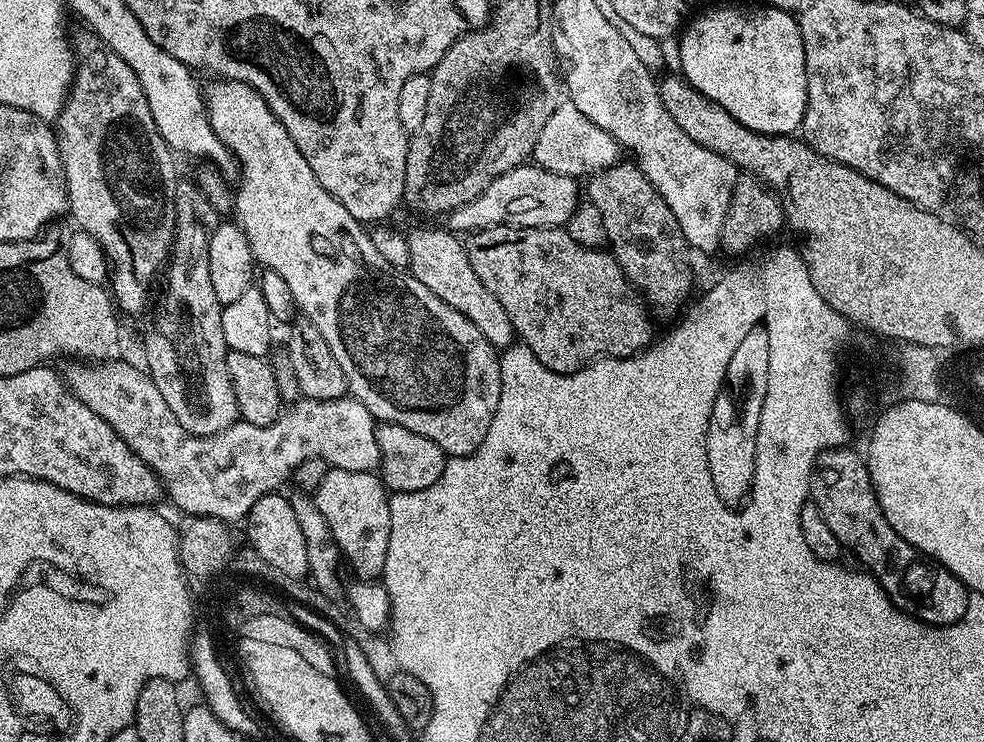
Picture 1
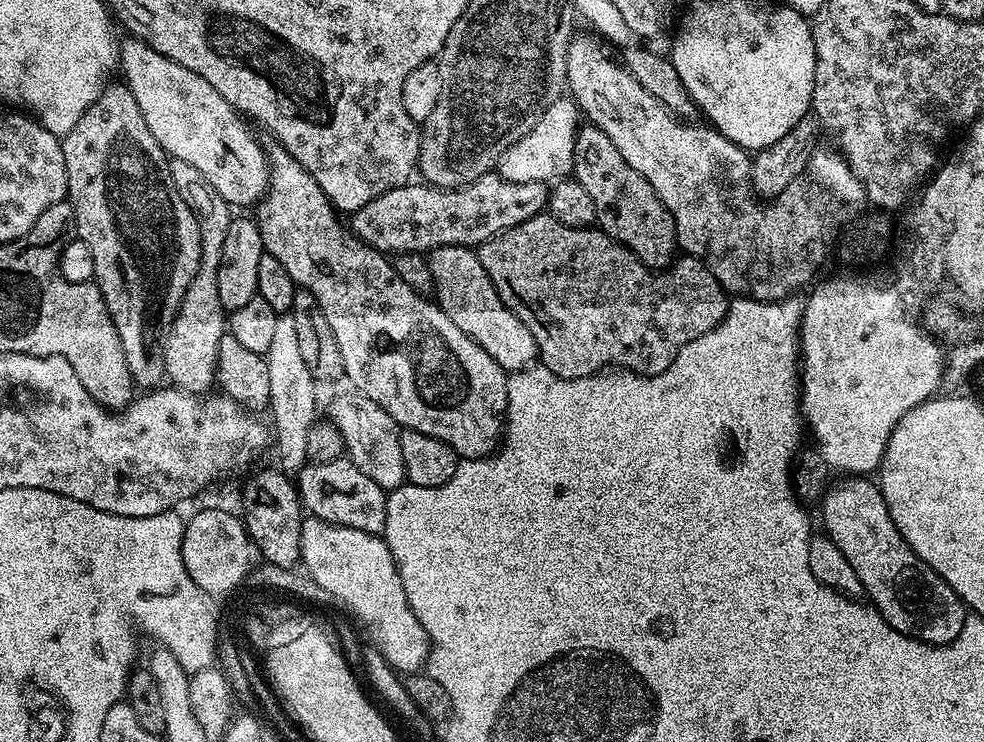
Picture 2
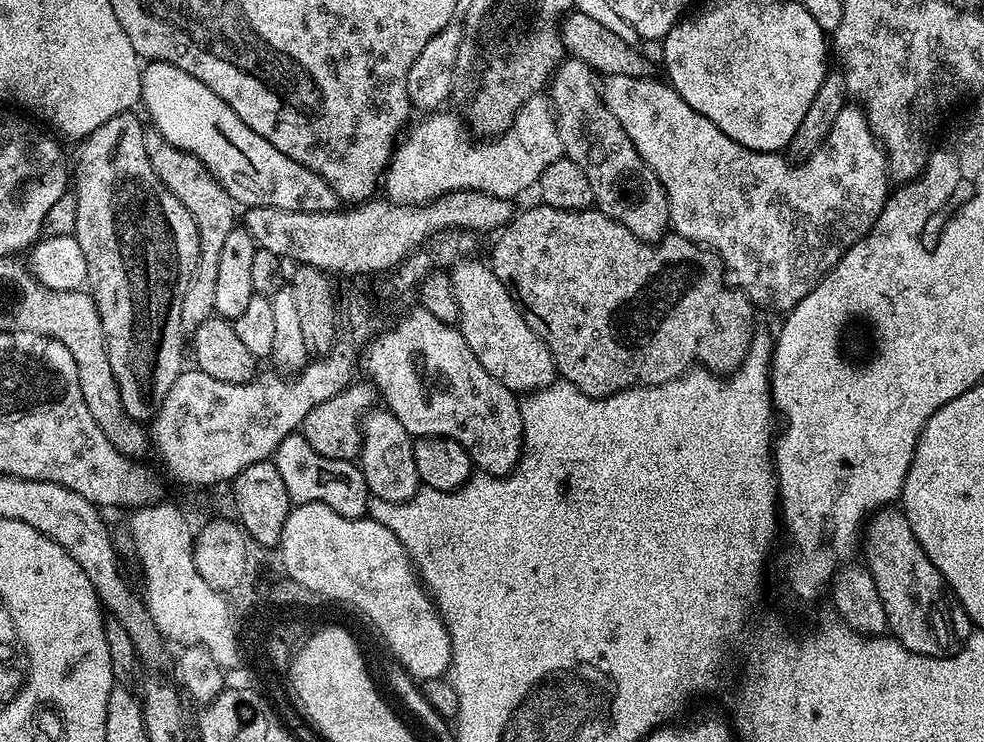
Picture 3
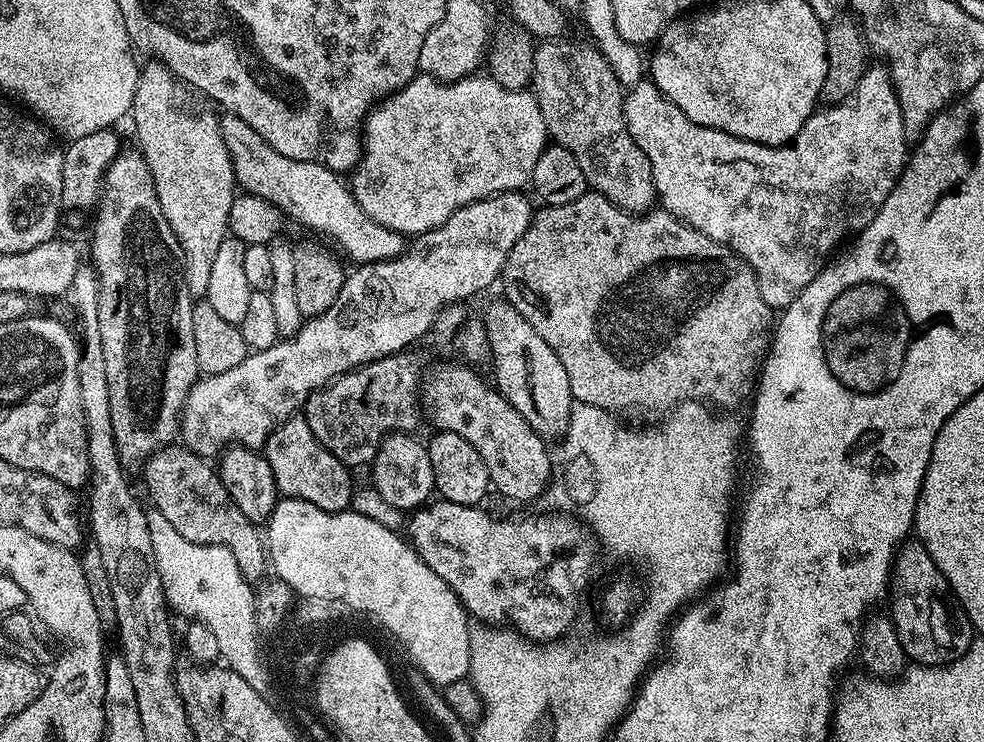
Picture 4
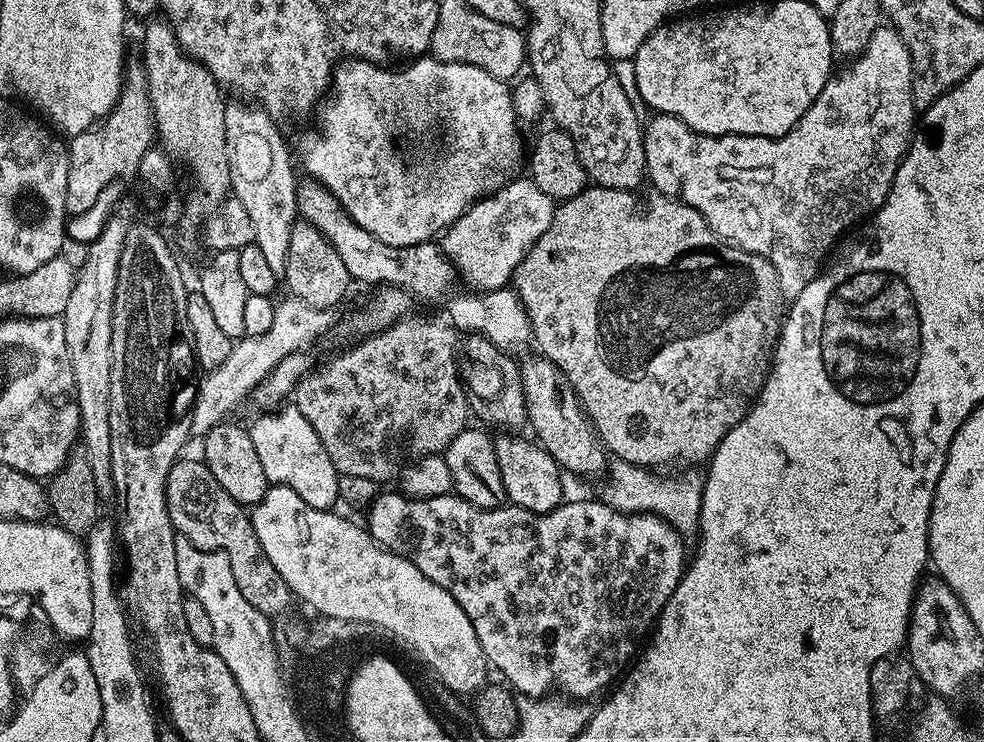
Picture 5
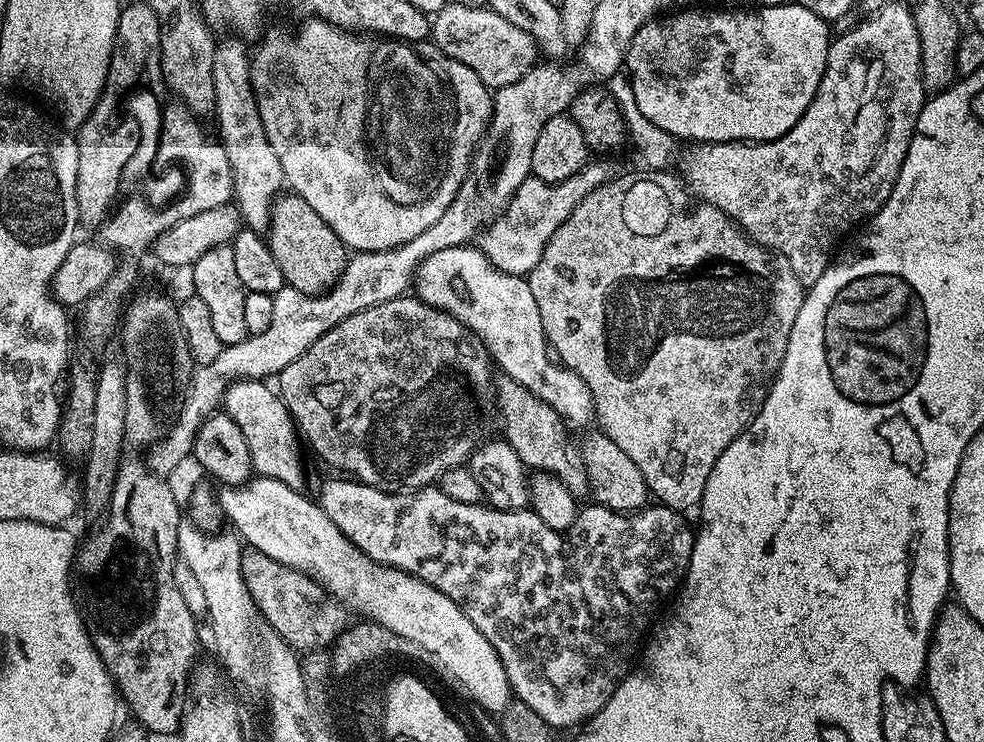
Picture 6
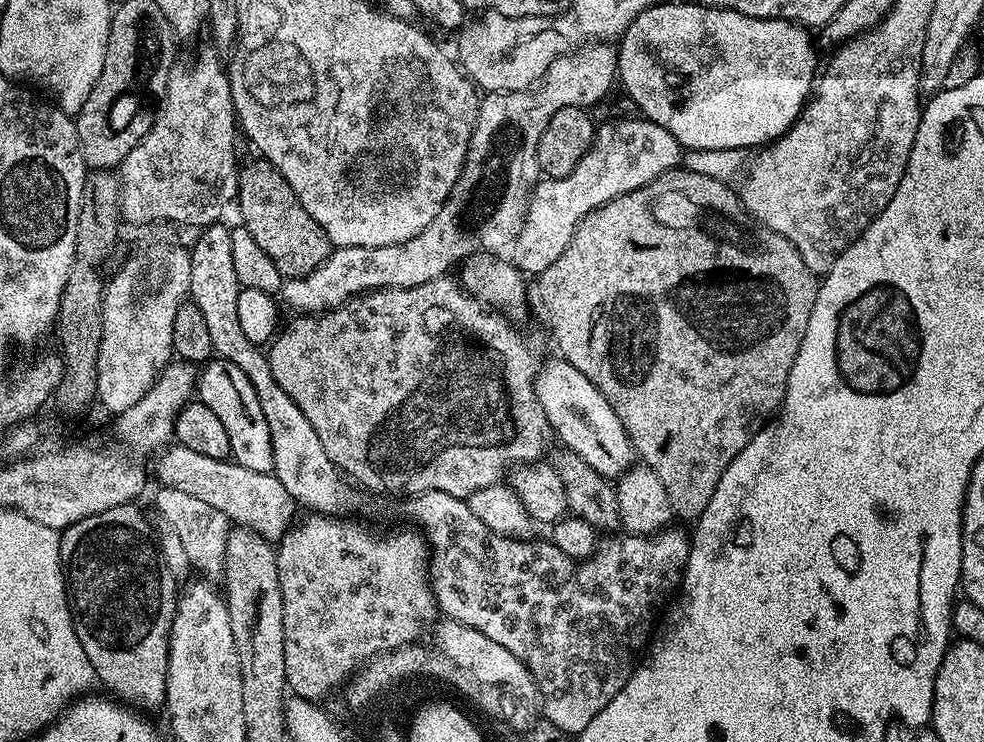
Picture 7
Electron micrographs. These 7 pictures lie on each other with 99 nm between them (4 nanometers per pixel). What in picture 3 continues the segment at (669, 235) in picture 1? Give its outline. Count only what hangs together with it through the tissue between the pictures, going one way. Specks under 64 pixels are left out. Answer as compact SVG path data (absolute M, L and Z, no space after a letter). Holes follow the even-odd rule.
M561 60L546 92L556 117L563 155L586 174L595 207L614 222L626 226L639 240L663 240L670 228L668 195L654 170L638 154L634 142L630 142L626 130L622 130L622 122L606 110L592 68L580 60Z

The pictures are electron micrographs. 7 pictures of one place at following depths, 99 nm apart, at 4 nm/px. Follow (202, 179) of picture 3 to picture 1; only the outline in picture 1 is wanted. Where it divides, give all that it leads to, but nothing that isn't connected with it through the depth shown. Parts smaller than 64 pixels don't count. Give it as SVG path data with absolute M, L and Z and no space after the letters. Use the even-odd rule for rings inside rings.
M177 183L176 238L166 266L168 281L164 284L160 313L148 332L144 352L148 355L146 371L154 386L158 386L158 394L166 398L181 426L198 436L213 436L237 423L240 411L234 398L230 374L226 370L230 350L226 346L226 338L222 338L222 306L210 282L210 228L200 221L200 212L196 209L203 209L205 204L204 195L198 191L195 183Z

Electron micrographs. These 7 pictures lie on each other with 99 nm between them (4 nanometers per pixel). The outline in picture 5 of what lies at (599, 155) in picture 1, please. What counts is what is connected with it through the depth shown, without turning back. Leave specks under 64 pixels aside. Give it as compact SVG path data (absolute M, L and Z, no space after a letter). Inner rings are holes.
M428 54L405 64L408 64L405 68L384 68L388 66L377 66L373 61L355 58L345 59L337 64L330 81L330 95L322 104L324 113L320 116L320 132L306 133L304 141L300 144L300 156L298 152L299 163L300 160L304 163L304 168L308 171L307 175L323 184L326 190L330 190L330 194L334 194L334 198L338 198L340 205L348 211L362 230L368 230L374 238L399 248L426 244L433 238L439 237L444 229L449 228L469 206L476 203L485 194L491 194L496 189L503 188L515 173L512 171L519 164L521 167L526 156L526 144L524 148L523 142L520 141L519 126L521 127L521 125L518 123L514 110L512 93L505 81L494 78L494 74L486 74L486 70L482 70L478 66L444 62Z

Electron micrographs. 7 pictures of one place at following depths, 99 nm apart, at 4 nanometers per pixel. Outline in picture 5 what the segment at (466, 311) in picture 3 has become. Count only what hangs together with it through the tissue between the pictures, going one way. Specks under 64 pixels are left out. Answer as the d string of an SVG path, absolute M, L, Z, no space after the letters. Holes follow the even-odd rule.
M536 358L533 364L523 365L521 384L528 405L528 424L536 431L535 439L540 447L545 448L556 459L565 473L598 475L604 468L606 449L588 417L584 415L580 399L574 394L568 379L549 360Z

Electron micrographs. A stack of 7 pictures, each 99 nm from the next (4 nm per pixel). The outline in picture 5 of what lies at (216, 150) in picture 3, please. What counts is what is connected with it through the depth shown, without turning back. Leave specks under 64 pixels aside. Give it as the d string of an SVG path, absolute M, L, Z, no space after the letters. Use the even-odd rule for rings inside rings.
M308 178L296 189L296 210L299 219L305 224L312 224L338 250L346 270L350 270L353 281L375 286L400 288L409 296L420 300L444 300L452 283L458 277L451 262L435 243L415 244L414 246L390 246L374 238L368 230L362 230L348 211L340 205L338 198L330 194L323 184ZM420 299L420 300L419 300Z

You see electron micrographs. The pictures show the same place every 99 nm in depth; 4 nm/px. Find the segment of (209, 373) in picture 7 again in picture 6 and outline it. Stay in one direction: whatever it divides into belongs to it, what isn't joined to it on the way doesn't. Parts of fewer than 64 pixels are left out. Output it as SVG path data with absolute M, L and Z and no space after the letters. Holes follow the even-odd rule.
M233 380L224 392L223 411L234 418L234 422L238 422L238 430L242 430L242 438L246 438L252 471L256 476L274 478L291 488L303 489L304 464L300 461L302 444L298 439L296 422L279 395L273 389L271 392L266 385L264 380Z

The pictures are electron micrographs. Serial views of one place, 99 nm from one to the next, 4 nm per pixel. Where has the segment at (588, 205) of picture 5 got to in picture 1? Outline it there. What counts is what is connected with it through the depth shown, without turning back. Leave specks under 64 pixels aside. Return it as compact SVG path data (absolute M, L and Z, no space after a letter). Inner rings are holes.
M495 224L492 228L483 228L481 232L473 232L467 237L466 247L470 266L474 266L474 274L478 274L478 278L482 278L482 286L486 286L486 290L490 290L490 294L494 294L494 298L498 298L498 302L502 302L502 310L506 310L510 314L513 333L535 354L538 362L542 362L550 370L563 376L569 376L571 372L576 372L579 368L588 367L597 358L635 356L653 343L652 324L648 321L647 314L644 313L645 305L625 278L623 270L618 266L611 251L586 248L583 244L579 244L563 227L517 228L515 224Z

